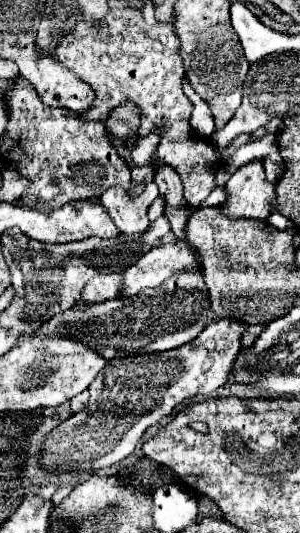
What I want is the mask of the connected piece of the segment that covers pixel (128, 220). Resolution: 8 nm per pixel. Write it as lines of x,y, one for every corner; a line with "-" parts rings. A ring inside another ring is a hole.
151,181
137,199
131,199
121,187
111,187
103,197
99,197
99,201
123,235
143,235
149,229
147,207
157,199
157,195
157,185

